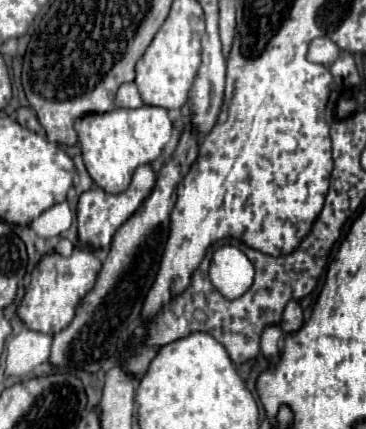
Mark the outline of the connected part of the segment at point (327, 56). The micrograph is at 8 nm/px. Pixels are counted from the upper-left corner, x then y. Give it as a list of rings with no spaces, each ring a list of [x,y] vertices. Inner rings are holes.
[[[322,36],[310,42],[310,52],[308,52],[308,60],[316,62],[316,64],[326,64],[330,66],[340,54],[340,46],[336,42],[332,42],[330,38]]]

